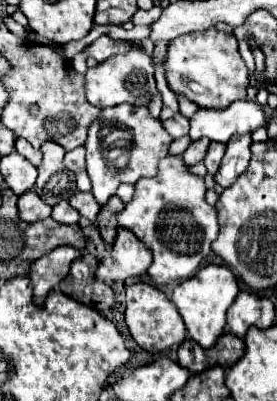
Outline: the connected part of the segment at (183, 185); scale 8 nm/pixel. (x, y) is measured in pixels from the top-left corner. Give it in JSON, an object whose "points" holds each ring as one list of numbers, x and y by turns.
{"points":[[168,155,160,161,156,177,144,177,136,181,136,193,132,201,128,201,124,211,118,215,118,225,132,231,152,251,154,261,148,269,148,275,156,287,176,279,192,277,198,271,200,263,208,257,210,243,218,235,218,223,216,223,216,209,206,203,204,193,206,193,204,177,190,173,186,163,182,161,182,155]]}

